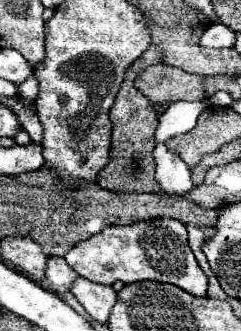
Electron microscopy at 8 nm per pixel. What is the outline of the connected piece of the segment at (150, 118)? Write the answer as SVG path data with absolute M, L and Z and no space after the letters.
M151 44L149 50L135 60L129 70L125 72L123 86L117 94L115 104L111 106L111 122L113 122L113 134L111 134L111 152L109 152L109 164L99 172L97 184L115 190L115 192L159 192L159 184L155 182L155 162L153 162L153 148L155 142L151 142L155 126L159 122L157 112L153 110L151 102L139 94L133 86L133 80L141 70L145 70L149 64L159 64L163 60L163 50L159 46Z

